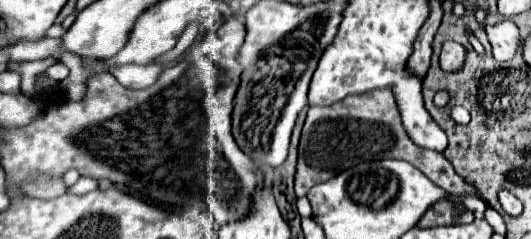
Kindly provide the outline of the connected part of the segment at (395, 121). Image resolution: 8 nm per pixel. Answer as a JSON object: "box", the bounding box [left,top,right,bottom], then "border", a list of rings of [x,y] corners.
{"box":[294,89,482,199],"border":[[[374,89],[362,95],[352,95],[334,103],[332,107],[310,107],[308,117],[302,129],[298,169],[294,189],[298,197],[304,197],[314,185],[332,179],[340,173],[340,129],[342,129],[342,171],[350,169],[362,161],[378,159],[402,159],[418,167],[430,181],[448,189],[454,195],[474,195],[482,199],[474,185],[466,183],[452,167],[452,163],[438,151],[422,149],[414,145],[408,137],[400,111],[394,103],[394,95],[388,89]]]}

